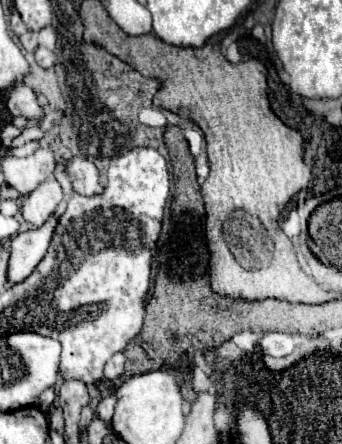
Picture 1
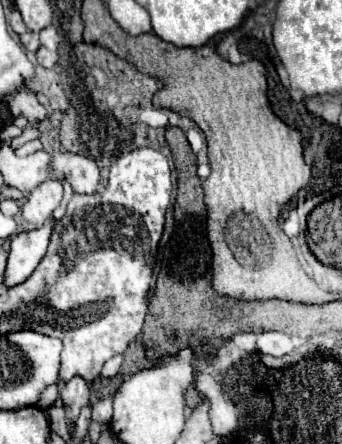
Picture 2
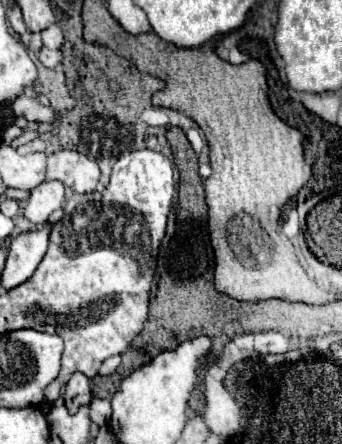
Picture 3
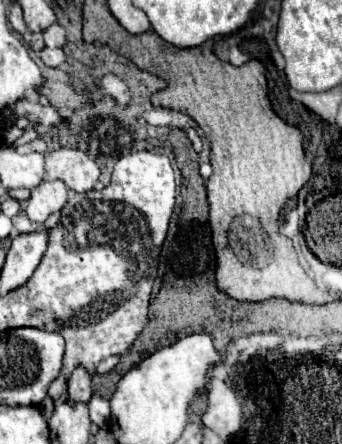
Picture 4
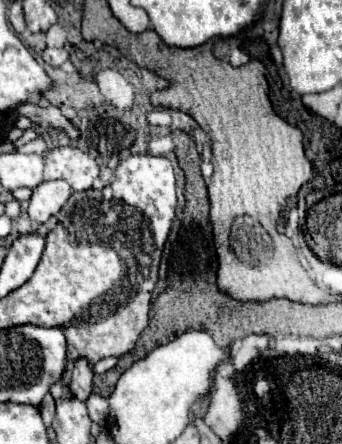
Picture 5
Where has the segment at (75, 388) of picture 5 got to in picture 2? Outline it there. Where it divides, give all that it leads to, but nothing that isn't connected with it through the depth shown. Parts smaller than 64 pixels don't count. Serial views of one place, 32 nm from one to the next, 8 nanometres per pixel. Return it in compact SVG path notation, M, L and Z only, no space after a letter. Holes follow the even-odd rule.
M74 376L70 382L66 382L60 390L62 406L66 408L66 414L70 420L78 418L80 408L90 404L90 388L88 382L82 376Z

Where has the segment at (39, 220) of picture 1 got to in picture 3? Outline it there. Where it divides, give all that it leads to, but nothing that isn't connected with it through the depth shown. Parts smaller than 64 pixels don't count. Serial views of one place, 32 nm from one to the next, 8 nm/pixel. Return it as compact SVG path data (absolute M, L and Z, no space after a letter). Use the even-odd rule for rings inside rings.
M58 180L42 182L30 192L24 216L34 224L44 224L54 210L62 208L62 204L64 204L64 184Z

